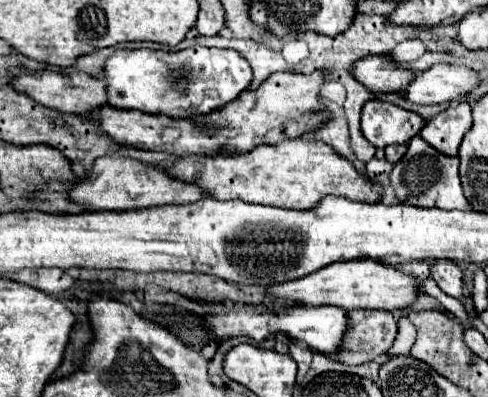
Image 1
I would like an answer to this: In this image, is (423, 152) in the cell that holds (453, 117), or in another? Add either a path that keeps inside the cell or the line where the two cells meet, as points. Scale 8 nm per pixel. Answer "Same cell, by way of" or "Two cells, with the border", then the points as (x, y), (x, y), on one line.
Two cells, with the border (419, 135), (426, 142), (429, 142), (430, 146), (433, 146), (434, 148), (436, 148), (436, 150), (442, 151), (442, 154), (458, 157)

